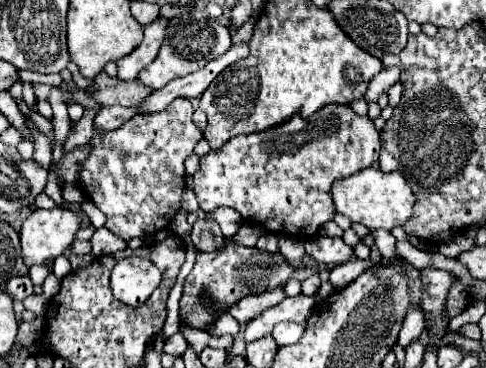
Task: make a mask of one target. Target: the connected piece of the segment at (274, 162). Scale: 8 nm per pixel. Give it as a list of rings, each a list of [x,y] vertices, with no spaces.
[[[325,106],[325,110],[321,110],[321,114],[313,114],[309,122],[293,118],[293,122],[289,122],[289,126],[281,126],[281,130],[237,136],[221,150],[211,150],[201,158],[201,166],[193,174],[195,196],[199,208],[205,214],[211,214],[215,208],[227,206],[237,210],[245,222],[267,228],[275,234],[307,236],[309,232],[309,238],[313,238],[319,234],[319,228],[325,222],[333,220],[333,216],[337,214],[331,200],[331,184],[339,178],[373,166],[379,160],[379,148],[379,132],[375,130],[369,116],[357,116],[349,106]]]

